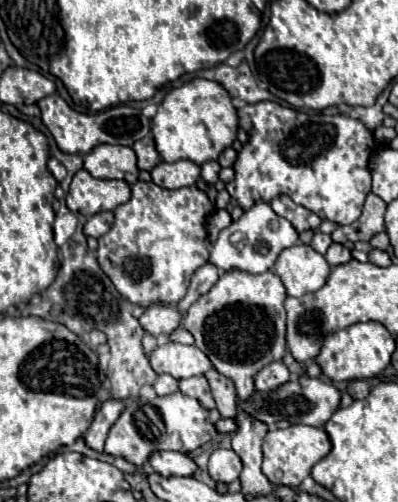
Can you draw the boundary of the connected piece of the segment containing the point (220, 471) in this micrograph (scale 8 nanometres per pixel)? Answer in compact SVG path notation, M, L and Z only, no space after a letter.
M217 448L209 458L209 474L215 482L233 482L243 470L241 458L233 450Z

